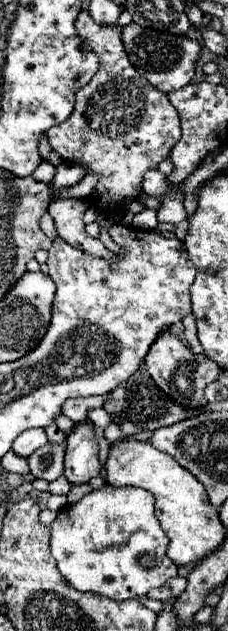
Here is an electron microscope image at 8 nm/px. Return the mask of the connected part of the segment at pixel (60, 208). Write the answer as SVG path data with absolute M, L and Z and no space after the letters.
M65 198L65 200L53 202L49 206L49 214L55 222L59 238L63 238L65 242L69 242L71 246L75 246L79 250L85 250L85 252L101 256L101 258L109 258L111 252L97 238L91 238L85 232L83 214L87 208L89 208L87 198Z

